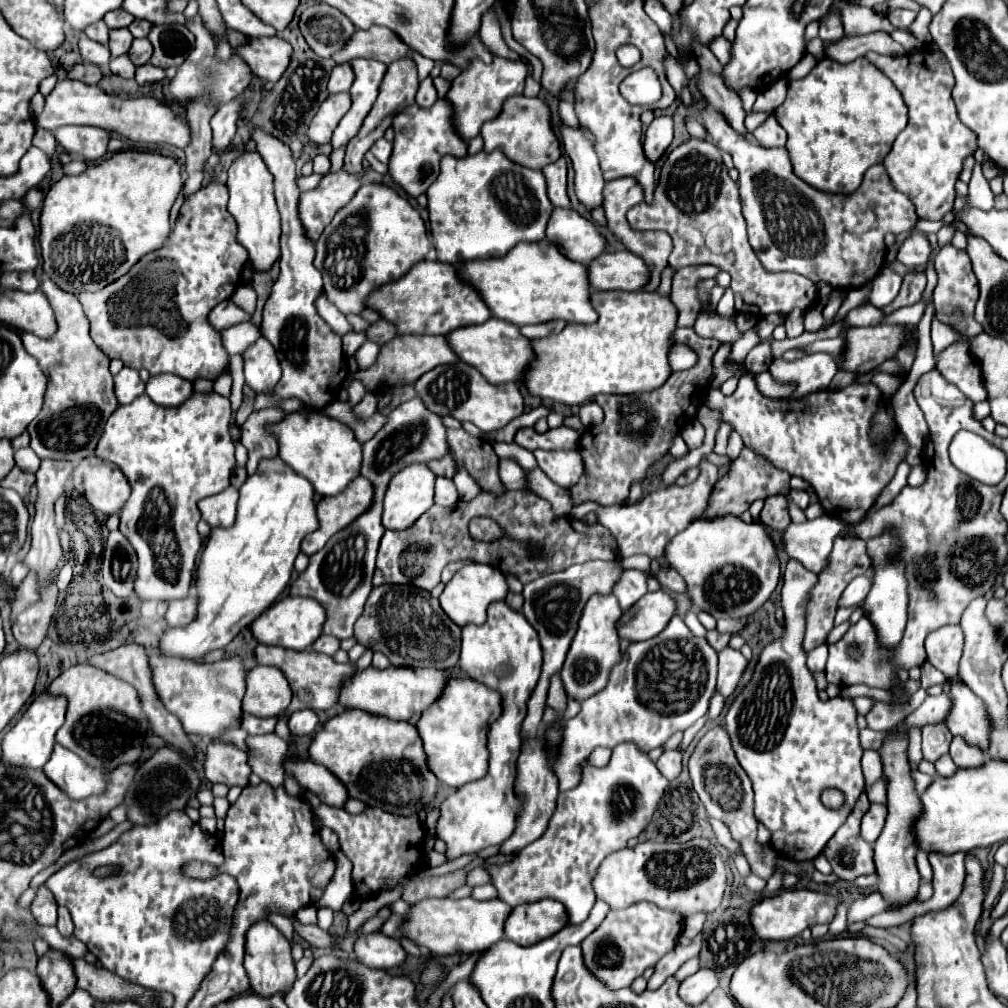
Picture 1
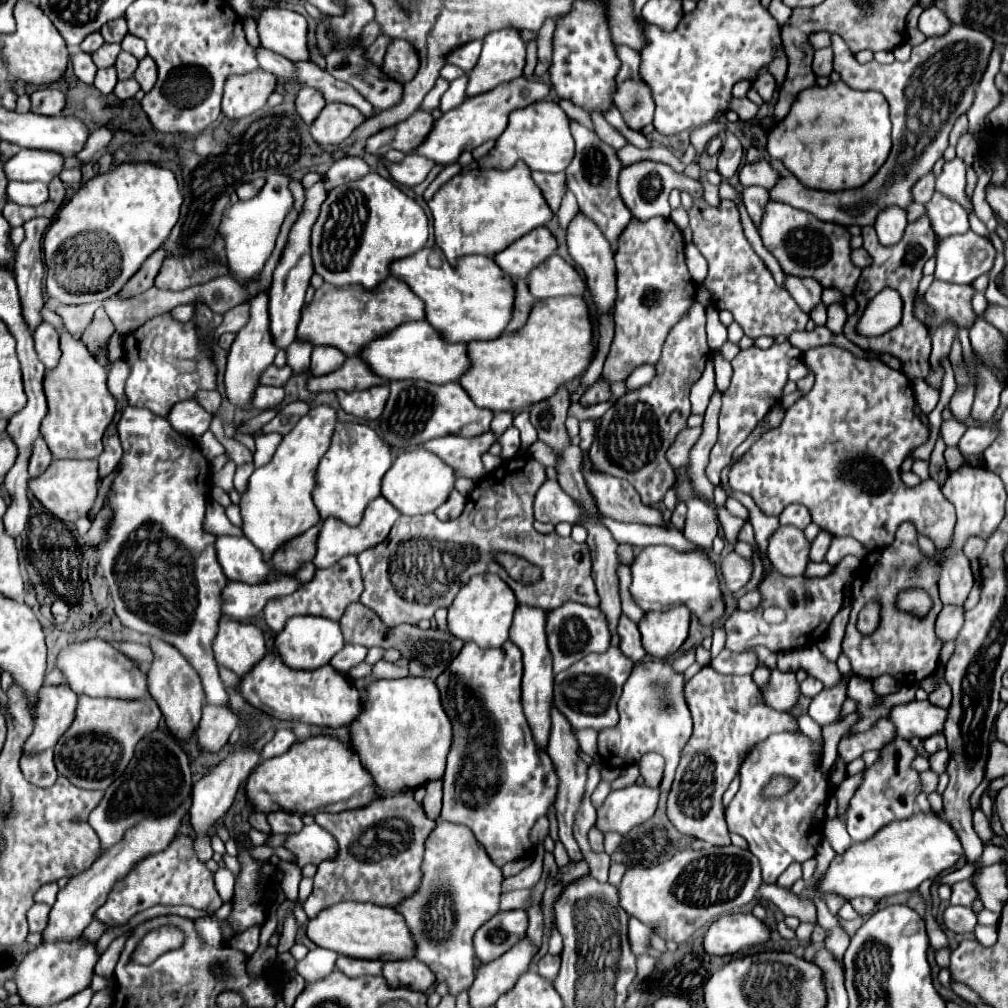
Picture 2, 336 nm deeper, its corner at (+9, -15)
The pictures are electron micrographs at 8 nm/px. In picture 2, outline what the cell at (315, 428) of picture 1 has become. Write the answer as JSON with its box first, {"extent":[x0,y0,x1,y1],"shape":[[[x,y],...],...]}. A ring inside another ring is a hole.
{"extent":[313,423,393,525],"shape":[[[337,423],[331,447],[317,467],[313,501],[321,517],[339,517],[349,525],[357,525],[367,503],[381,495],[381,481],[393,465],[391,447],[367,425]]]}

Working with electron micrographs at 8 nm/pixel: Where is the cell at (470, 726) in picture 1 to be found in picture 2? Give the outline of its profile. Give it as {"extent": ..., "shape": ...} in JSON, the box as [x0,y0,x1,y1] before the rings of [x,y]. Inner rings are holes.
{"extent":[351,677,453,793],"shape":[[[405,677],[405,679],[379,679],[371,681],[363,697],[365,711],[351,723],[351,743],[359,751],[363,765],[375,775],[377,787],[387,793],[405,793],[429,781],[443,779],[445,759],[453,743],[451,719],[443,711],[441,695],[431,679]]]}

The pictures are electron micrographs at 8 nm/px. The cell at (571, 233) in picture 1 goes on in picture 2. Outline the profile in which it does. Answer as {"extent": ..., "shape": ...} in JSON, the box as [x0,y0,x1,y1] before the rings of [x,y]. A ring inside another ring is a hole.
{"extent":[495,227,557,279],"shape":[[[537,227],[535,231],[529,231],[523,235],[523,239],[517,239],[511,243],[511,247],[503,249],[495,261],[507,275],[525,279],[535,267],[545,263],[551,255],[557,251],[557,241],[551,235],[547,227]]]}

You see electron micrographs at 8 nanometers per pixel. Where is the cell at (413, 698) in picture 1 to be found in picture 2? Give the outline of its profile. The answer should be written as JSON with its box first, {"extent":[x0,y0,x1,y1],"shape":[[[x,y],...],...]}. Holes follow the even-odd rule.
{"extent":[241,653,363,727],"shape":[[[277,653],[267,655],[255,671],[251,671],[251,677],[241,679],[241,695],[255,705],[257,709],[269,713],[275,719],[283,721],[301,721],[307,725],[319,725],[319,727],[349,727],[357,715],[363,711],[361,693],[357,687],[351,685],[343,673],[335,671],[331,665],[323,665],[319,669],[291,669],[287,667]]]}

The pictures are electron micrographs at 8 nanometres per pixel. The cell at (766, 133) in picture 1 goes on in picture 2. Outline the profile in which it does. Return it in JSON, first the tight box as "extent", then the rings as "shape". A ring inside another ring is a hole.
{"extent":[769,25,993,227],"shape":[[[951,25],[945,35],[927,37],[927,41],[913,47],[911,57],[905,63],[893,61],[891,65],[881,65],[877,61],[871,61],[861,65],[849,51],[847,43],[839,35],[831,35],[835,71],[841,75],[841,81],[859,91],[873,89],[885,95],[891,107],[893,149],[869,183],[857,189],[833,193],[805,187],[791,171],[787,171],[781,161],[769,159],[769,165],[779,175],[779,181],[769,189],[771,199],[799,207],[821,221],[831,221],[843,227],[873,225],[877,215],[893,205],[907,211],[907,207],[913,203],[913,185],[923,175],[931,173],[935,161],[943,157],[943,151],[949,145],[953,123],[973,105],[975,87],[987,69],[993,45],[993,39],[981,31],[963,25]]]}

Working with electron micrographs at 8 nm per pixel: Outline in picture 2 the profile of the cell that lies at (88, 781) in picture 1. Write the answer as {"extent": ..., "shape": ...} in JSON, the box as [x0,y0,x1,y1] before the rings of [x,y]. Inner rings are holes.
{"extent":[21,751,57,787],"shape":[[[41,751],[21,757],[21,771],[25,779],[39,787],[51,787],[57,781],[57,769],[53,763],[53,751]]]}

